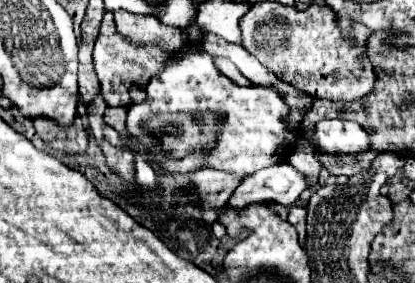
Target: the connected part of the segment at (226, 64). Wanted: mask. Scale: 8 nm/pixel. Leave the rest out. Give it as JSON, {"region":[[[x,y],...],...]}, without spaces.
{"region":[[[215,59],[215,65],[217,65],[217,69],[219,69],[225,77],[229,77],[231,81],[235,81],[237,85],[243,85],[243,87],[251,87],[251,85],[253,85],[247,77],[241,75],[241,71],[239,71],[231,61],[227,61],[227,59]]]}

